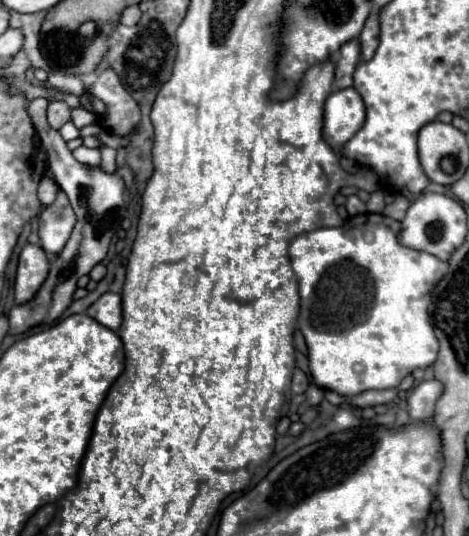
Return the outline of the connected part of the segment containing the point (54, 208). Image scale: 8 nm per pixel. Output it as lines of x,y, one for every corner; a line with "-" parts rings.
60,190
56,200
50,206
46,206
38,216
40,246
46,252
58,254
64,248
66,240
70,238
72,228
74,228
74,210
70,208
66,194

